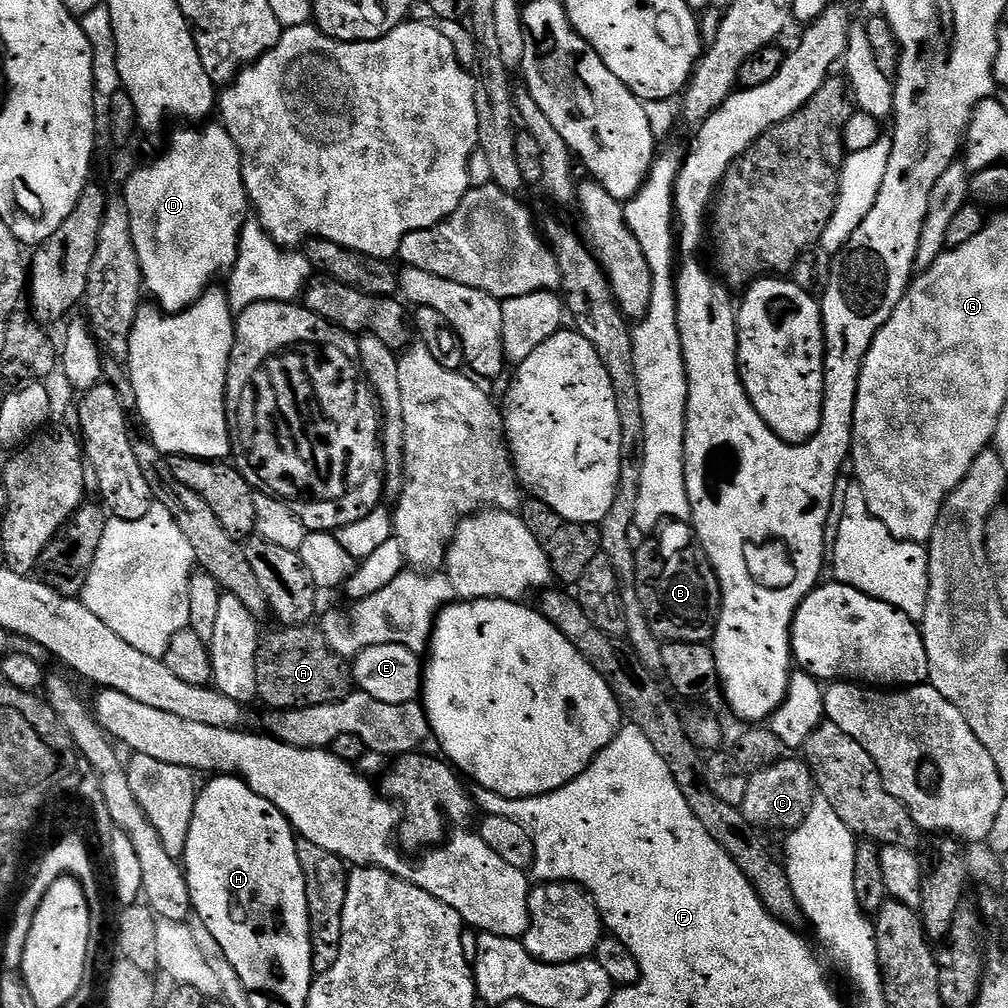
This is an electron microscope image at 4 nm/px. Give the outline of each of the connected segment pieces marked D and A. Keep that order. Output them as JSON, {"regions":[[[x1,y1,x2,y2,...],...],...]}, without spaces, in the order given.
{"regions":[[[215,123,178,129,168,149,153,164,137,167,122,186,122,203,132,218,132,241,138,250,144,287,168,314,192,307,224,271,225,275,235,265,240,252,240,232,250,212,248,192,244,188,244,159,223,123]],[[280,626,277,627,277,632,272,632,261,639,258,650,256,651,256,673,258,674,258,686,256,687,257,697,262,701,265,700,269,704,269,709,272,710,287,710,289,708,309,708,310,706,326,706,334,702,342,702,348,696,351,696,354,691,354,681,352,678,352,669,349,661,343,656,339,656,337,652,329,646,324,637,324,633,316,626]]]}

